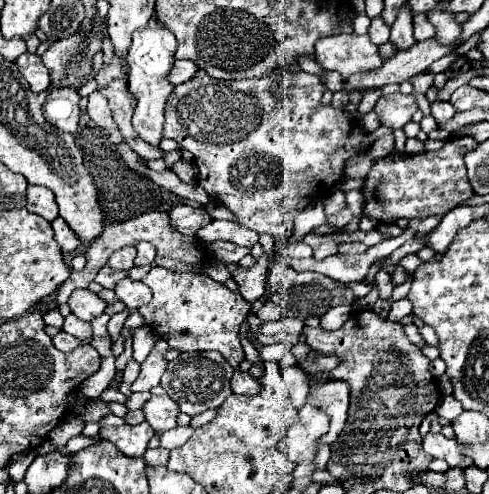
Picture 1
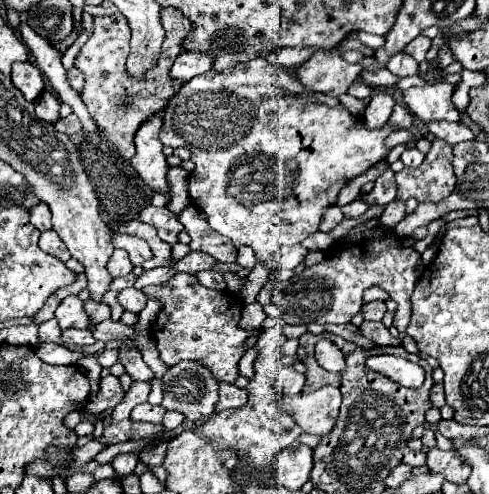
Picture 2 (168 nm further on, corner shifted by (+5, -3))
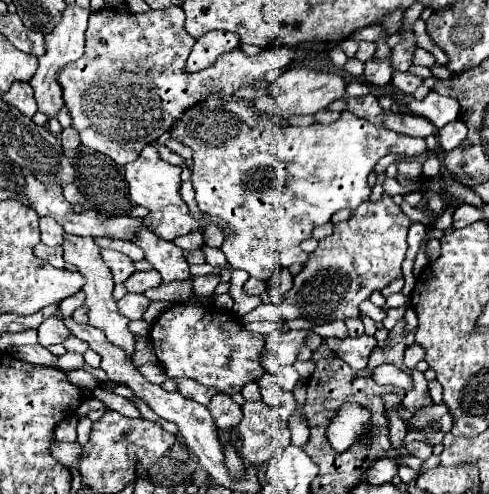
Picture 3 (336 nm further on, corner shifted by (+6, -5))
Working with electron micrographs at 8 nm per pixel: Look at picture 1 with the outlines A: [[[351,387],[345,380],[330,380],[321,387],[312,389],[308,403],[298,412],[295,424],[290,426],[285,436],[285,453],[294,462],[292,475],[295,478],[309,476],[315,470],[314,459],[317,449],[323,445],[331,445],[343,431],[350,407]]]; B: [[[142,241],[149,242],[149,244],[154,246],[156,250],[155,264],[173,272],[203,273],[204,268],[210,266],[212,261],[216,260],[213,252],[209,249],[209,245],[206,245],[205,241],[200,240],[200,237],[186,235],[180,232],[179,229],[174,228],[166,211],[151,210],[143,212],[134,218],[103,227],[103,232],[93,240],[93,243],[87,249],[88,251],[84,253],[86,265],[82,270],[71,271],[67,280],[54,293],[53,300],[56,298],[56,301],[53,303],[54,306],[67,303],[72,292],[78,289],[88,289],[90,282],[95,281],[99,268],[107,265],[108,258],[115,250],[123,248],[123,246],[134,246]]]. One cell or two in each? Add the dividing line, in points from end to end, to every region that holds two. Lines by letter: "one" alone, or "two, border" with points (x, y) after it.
A: two, border (309, 401), (319, 406), (329, 417), (327, 432), (316, 442), (317, 447)
B: one

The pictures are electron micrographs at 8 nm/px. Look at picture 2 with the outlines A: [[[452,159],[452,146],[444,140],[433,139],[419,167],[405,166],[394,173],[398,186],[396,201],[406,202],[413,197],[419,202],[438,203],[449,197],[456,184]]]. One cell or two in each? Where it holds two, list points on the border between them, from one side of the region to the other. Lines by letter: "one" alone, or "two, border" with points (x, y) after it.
A: one

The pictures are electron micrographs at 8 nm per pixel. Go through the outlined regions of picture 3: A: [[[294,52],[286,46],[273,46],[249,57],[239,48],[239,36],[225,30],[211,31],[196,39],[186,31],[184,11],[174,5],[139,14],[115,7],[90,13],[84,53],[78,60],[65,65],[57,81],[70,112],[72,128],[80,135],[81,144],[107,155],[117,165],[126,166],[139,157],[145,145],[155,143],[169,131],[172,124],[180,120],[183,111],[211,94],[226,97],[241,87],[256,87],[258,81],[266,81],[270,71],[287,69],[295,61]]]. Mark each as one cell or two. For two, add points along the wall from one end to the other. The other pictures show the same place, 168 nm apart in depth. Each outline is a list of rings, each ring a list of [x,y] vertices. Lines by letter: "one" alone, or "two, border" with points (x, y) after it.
A: two, border (196, 39), (184, 66), (188, 72), (203, 69), (225, 52), (238, 48)

